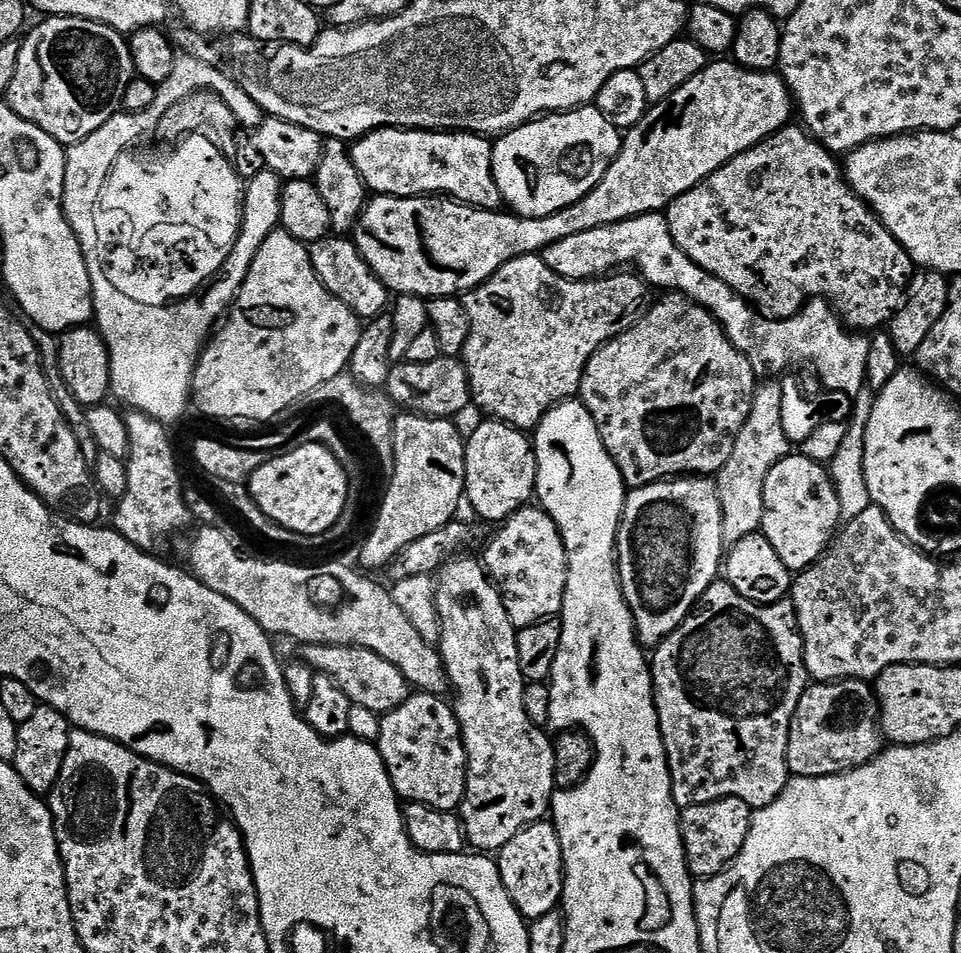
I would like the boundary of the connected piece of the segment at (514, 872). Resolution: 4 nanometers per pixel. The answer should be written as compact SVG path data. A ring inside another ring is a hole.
M547 819L529 824L498 853L500 877L525 921L542 918L542 914L557 911L564 899L564 851L556 833L556 825Z

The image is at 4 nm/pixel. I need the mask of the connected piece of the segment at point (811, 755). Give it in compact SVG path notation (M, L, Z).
M838 680L812 682L805 688L788 735L788 771L792 776L833 776L850 768L860 768L875 760L882 751L880 701L873 685L866 680Z

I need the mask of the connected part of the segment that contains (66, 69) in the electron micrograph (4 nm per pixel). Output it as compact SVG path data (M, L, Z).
M49 16L41 19L39 22L41 24L38 25L36 29L33 27L31 31L23 37L20 46L20 53L18 54L18 66L14 70L14 82L10 82L10 90L6 97L6 103L9 108L14 110L14 114L18 114L22 118L26 118L26 122L30 122L34 126L46 130L46 134L53 136L59 144L65 146L77 144L78 142L82 142L82 138L94 134L94 130L98 130L98 126L103 126L106 122L110 122L110 118L115 114L115 112L123 109L126 90L130 86L132 79L136 76L136 67L132 61L132 51L128 48L128 40L118 30L114 30L105 24L90 22L86 18L62 18L61 16Z

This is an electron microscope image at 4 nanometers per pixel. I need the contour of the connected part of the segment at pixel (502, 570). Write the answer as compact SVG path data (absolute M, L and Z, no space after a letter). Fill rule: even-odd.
M525 506L499 525L482 563L504 598L506 614L516 629L559 617L564 609L568 559L560 528L539 506ZM533 507L533 508L532 508Z

